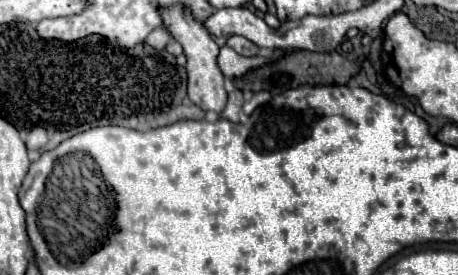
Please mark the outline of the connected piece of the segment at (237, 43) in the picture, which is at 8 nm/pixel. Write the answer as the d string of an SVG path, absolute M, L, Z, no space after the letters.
M234 34L234 36L228 36L226 46L234 48L238 54L248 56L248 58L252 58L252 56L258 54L258 46L256 46L254 42L250 42L248 38L244 38L244 36L236 36L236 34Z

